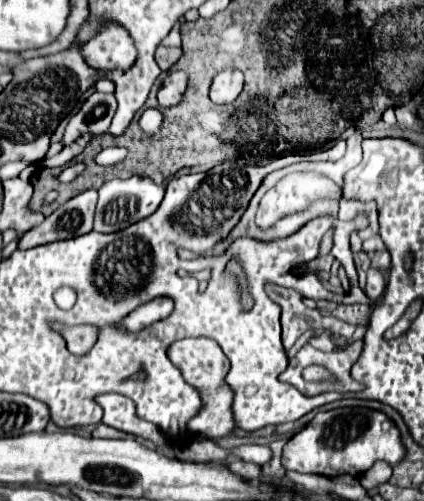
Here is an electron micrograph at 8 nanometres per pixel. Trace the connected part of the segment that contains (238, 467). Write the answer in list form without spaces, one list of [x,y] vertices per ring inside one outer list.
[[[236,460],[236,462],[228,464],[228,468],[230,468],[234,474],[238,474],[238,476],[242,476],[242,478],[246,478],[246,480],[256,480],[256,478],[260,476],[260,466],[258,466],[258,464],[252,464],[252,462]]]

